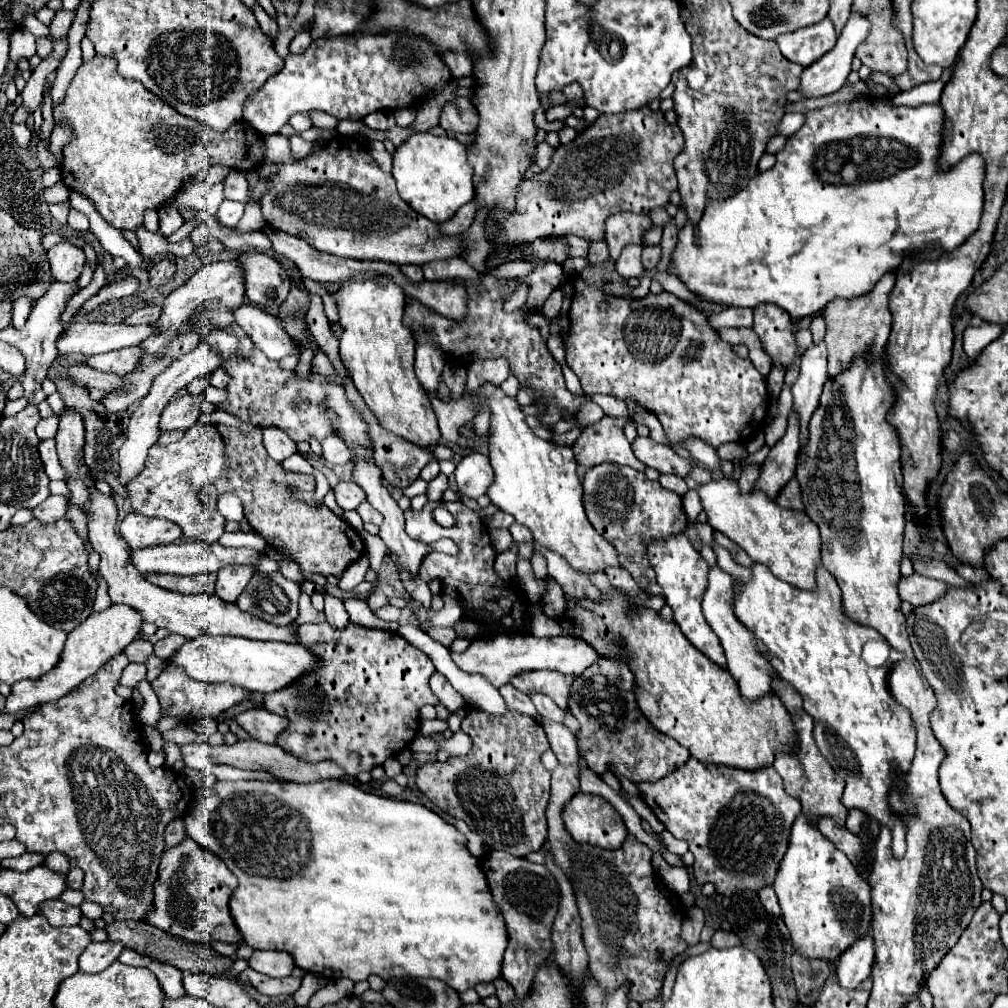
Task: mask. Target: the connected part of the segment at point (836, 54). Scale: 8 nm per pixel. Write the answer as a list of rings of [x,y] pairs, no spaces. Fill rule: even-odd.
[[[853,12],[835,48],[823,58],[819,58],[817,62],[813,62],[813,66],[807,66],[803,70],[799,92],[805,98],[811,98],[811,96],[819,98],[819,96],[837,92],[847,82],[855,48],[863,42],[867,32],[869,32],[867,18]]]

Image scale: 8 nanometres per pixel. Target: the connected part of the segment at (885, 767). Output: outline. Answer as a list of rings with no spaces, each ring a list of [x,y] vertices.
[[[755,564],[751,568],[753,580],[743,584],[743,590],[733,598],[733,610],[741,624],[753,632],[759,648],[769,656],[769,662],[777,670],[777,674],[803,698],[805,712],[815,722],[815,742],[821,754],[829,760],[833,770],[845,780],[843,792],[843,806],[847,810],[857,808],[871,818],[875,818],[881,826],[887,826],[893,834],[891,850],[897,860],[905,856],[905,818],[893,814],[889,804],[889,794],[897,788],[903,780],[901,776],[907,774],[913,754],[915,754],[915,726],[909,710],[895,702],[889,692],[887,678],[889,670],[896,661],[904,658],[904,654],[892,648],[877,630],[859,626],[851,618],[845,616],[841,606],[841,590],[835,578],[819,566],[817,570],[817,590],[805,592],[783,580],[775,578],[771,570],[763,564]]]

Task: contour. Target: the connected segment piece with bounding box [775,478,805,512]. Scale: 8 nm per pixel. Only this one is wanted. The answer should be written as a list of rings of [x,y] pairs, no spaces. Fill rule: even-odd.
[[[791,478],[791,482],[779,492],[777,500],[775,500],[781,508],[789,508],[789,510],[805,510],[803,502],[801,502],[801,490],[799,490],[799,482],[797,478]]]

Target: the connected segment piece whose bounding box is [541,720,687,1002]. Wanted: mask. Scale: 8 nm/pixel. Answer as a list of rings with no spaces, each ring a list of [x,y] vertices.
[[[541,720],[541,726],[549,738],[551,750],[559,760],[559,766],[551,772],[547,842],[551,846],[549,850],[553,852],[555,864],[565,872],[573,886],[593,980],[597,980],[605,994],[611,994],[617,988],[629,984],[631,1000],[655,1000],[661,992],[663,978],[671,960],[687,950],[687,944],[679,936],[681,924],[685,920],[685,910],[681,912],[681,900],[653,870],[653,854],[649,856],[649,848],[633,834],[629,834],[623,846],[617,850],[603,850],[573,840],[573,836],[565,830],[561,812],[563,806],[579,792],[577,740],[565,724]]]

